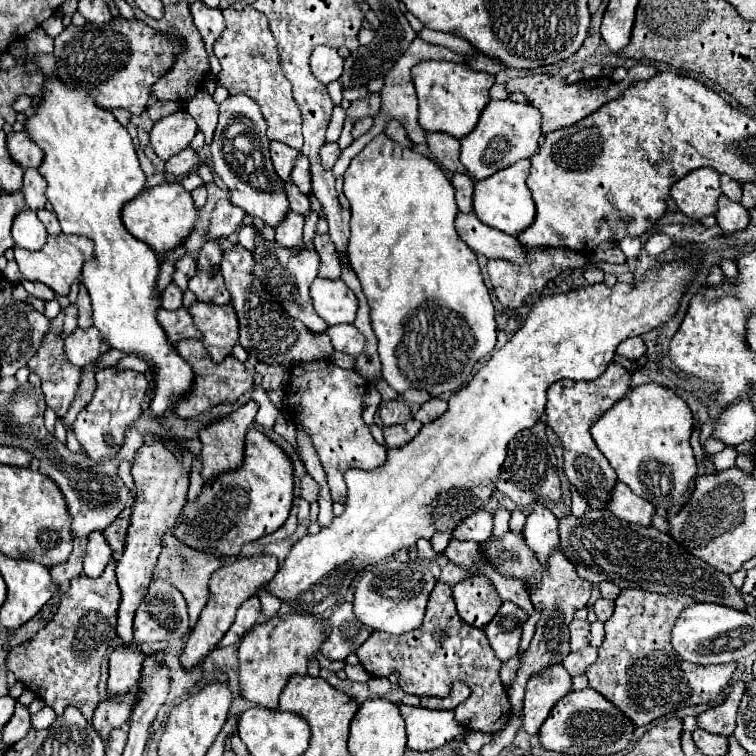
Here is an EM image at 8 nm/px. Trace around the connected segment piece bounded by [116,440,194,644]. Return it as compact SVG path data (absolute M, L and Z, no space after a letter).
M154 440L152 444L142 444L138 450L132 476L134 476L134 506L130 516L130 526L126 532L126 548L122 558L116 564L116 578L122 590L122 602L118 608L118 636L124 644L132 642L132 620L134 612L144 598L158 556L162 554L162 536L176 524L182 506L186 504L188 492L188 472L194 462L194 454L182 446L182 456L176 458L164 442Z

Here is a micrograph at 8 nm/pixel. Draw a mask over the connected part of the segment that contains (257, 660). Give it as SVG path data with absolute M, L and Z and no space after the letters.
M308 614L276 616L266 624L254 626L240 642L240 696L262 708L278 708L278 696L292 674L306 674L310 658L316 658L324 642L324 620Z

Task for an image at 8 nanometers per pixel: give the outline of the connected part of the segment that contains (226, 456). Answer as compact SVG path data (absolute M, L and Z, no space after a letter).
M250 400L248 404L240 406L238 410L234 410L232 414L212 422L210 426L204 426L200 430L200 442L202 442L202 450L200 450L200 462L202 462L202 478L208 482L214 476L228 472L228 470L236 470L242 460L244 460L244 438L248 428L252 428L254 424L254 416L258 412L258 404L254 400Z

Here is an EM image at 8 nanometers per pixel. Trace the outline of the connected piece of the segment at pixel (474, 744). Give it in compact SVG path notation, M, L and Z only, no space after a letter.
M470 732L465 737L467 746L472 751L479 752L482 746L492 740L492 735L482 732Z

